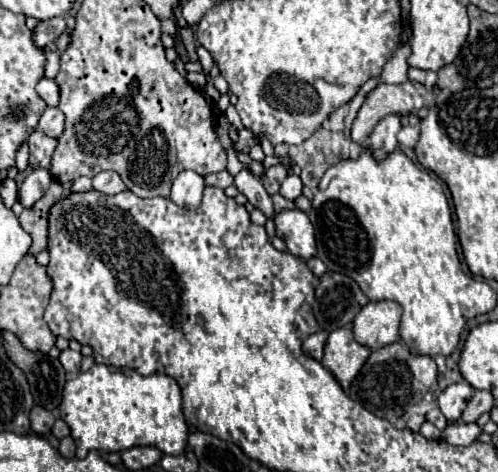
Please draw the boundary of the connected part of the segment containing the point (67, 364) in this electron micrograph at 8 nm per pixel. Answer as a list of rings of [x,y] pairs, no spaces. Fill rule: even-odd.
[[[70,348],[60,352],[60,362],[62,362],[62,366],[66,368],[66,372],[76,372],[80,360],[82,360],[82,354],[80,354],[80,352],[74,352],[74,350],[70,350]]]

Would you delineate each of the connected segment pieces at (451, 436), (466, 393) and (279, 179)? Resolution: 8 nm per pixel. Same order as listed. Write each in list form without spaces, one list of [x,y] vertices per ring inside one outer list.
[[[476,422],[470,424],[448,424],[444,430],[444,440],[454,446],[470,446],[478,436],[482,434],[482,428]]]
[[[450,384],[438,394],[438,406],[448,422],[462,418],[462,412],[466,410],[472,394],[474,388],[470,384]]]
[[[278,164],[278,166],[268,168],[264,172],[264,176],[262,176],[262,184],[264,184],[264,178],[266,178],[266,184],[268,184],[268,186],[264,186],[266,192],[268,194],[276,194],[280,190],[280,184],[284,182],[286,176],[288,176],[288,168],[284,164]]]

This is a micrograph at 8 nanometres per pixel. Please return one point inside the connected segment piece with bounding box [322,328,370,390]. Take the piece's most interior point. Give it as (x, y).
(343, 356)

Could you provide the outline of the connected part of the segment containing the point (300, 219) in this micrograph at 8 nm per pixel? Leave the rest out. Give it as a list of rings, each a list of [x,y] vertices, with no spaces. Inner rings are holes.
[[[298,208],[282,210],[274,216],[274,224],[276,224],[276,236],[286,242],[288,250],[294,256],[308,260],[316,254],[314,228],[302,210]]]

